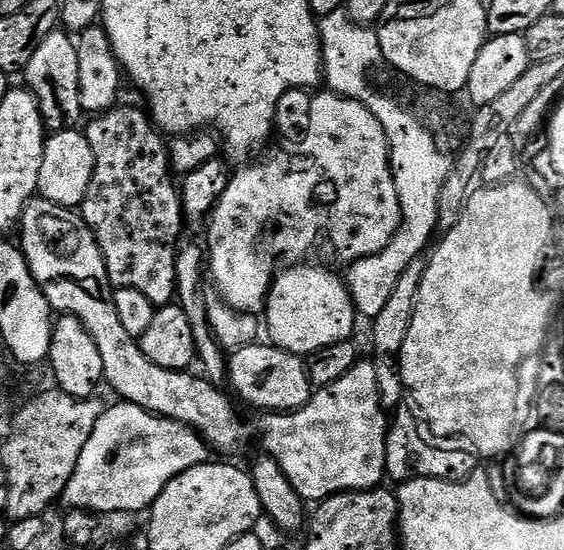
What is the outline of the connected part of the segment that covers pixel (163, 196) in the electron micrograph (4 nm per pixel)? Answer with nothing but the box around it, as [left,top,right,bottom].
[79,105,183,309]

